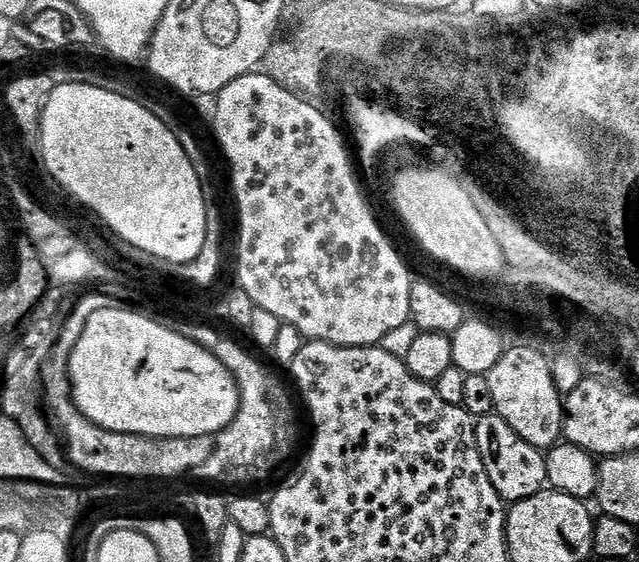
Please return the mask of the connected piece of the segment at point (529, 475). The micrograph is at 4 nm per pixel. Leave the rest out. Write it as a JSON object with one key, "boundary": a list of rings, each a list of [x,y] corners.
{"boundary":[[[497,415],[479,416],[474,430],[484,467],[488,471],[488,479],[492,479],[492,487],[496,487],[503,501],[523,501],[547,488],[546,458],[543,450],[520,439],[520,435],[516,435],[516,431],[508,427],[504,418]]]}

